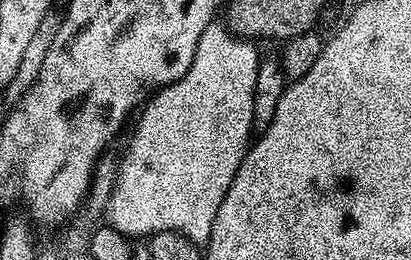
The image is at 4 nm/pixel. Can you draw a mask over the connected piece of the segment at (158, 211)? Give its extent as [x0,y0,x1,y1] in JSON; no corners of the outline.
[105,20,261,244]

